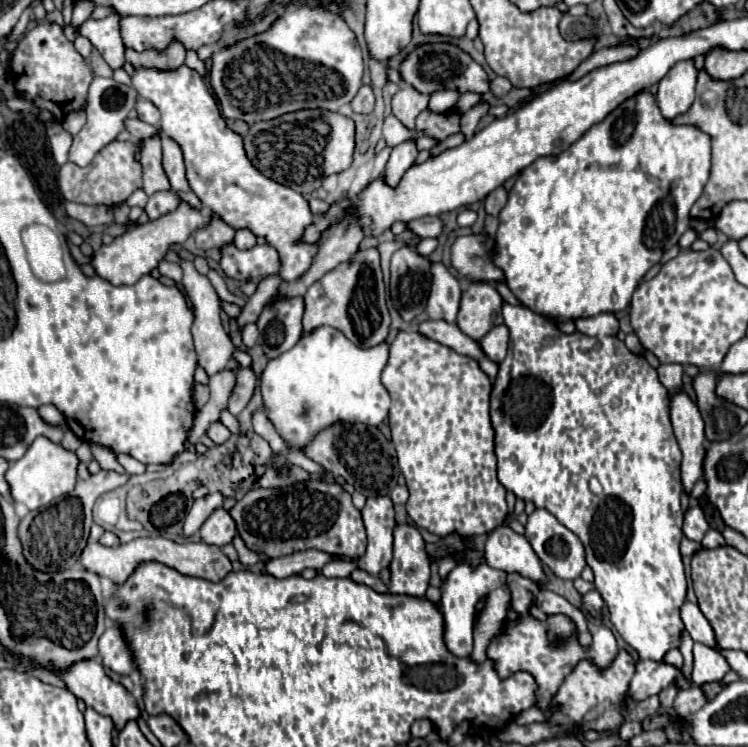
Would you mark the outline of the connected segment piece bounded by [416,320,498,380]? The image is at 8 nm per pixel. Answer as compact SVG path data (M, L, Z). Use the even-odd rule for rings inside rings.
M424 320L416 326L416 330L420 334L424 334L426 338L432 338L460 354L466 354L466 356L472 356L474 360L478 360L480 368L490 376L490 380L496 378L498 374L498 364L488 360L484 356L484 352L480 350L478 342L474 342L472 338L468 338L466 334L462 334L462 330L456 326L456 324L448 324L444 320Z

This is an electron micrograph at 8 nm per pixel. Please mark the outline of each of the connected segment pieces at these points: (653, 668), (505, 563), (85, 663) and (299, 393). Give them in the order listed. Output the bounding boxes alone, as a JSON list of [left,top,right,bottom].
[[626,660,690,702],[486,526,548,584],[62,660,142,730],[262,326,390,448]]

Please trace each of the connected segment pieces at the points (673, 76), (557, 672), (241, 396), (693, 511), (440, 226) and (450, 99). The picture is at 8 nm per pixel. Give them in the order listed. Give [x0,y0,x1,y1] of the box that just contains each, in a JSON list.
[[656,60,696,120],[486,610,618,710],[228,368,258,414],[682,506,708,542],[406,216,444,238],[428,90,460,112]]

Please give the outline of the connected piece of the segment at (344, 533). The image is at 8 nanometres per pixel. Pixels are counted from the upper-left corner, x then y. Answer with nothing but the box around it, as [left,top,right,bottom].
[230,478,366,560]

